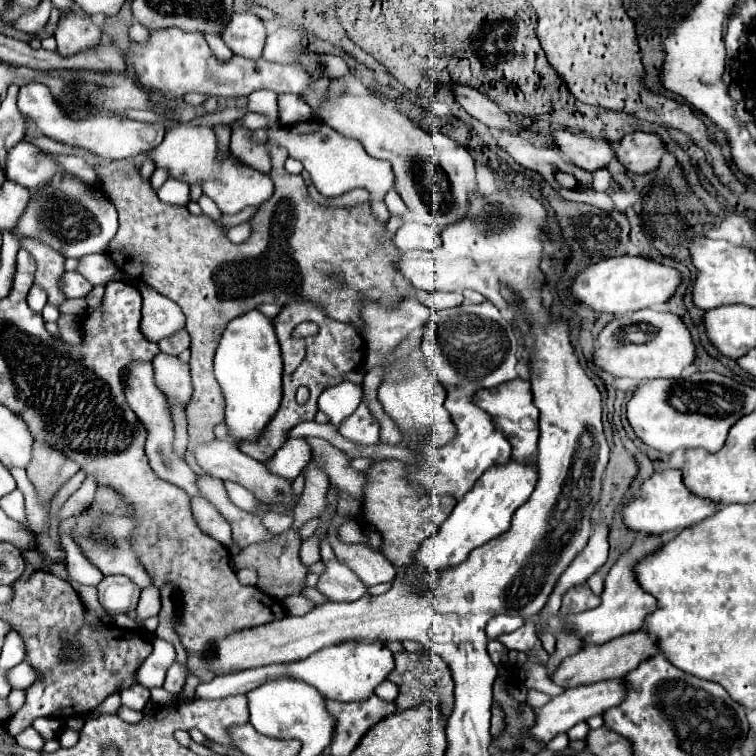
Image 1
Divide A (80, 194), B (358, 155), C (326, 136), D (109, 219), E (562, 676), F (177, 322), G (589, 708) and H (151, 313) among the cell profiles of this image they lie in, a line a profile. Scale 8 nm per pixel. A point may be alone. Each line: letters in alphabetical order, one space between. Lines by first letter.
A D
B C
E
F H
G

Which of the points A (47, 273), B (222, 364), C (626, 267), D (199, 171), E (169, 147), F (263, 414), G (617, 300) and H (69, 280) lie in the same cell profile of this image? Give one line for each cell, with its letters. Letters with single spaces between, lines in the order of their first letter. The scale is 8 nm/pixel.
A
B F
C G
D E
H

